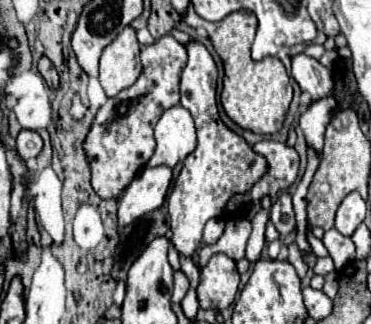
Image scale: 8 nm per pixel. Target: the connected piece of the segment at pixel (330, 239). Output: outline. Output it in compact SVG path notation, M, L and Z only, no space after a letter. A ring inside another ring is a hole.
M329 229L325 231L323 237L325 247L329 249L331 259L335 261L335 269L343 269L345 265L349 265L351 261L355 261L355 245L351 241L351 237L341 235L337 229Z

